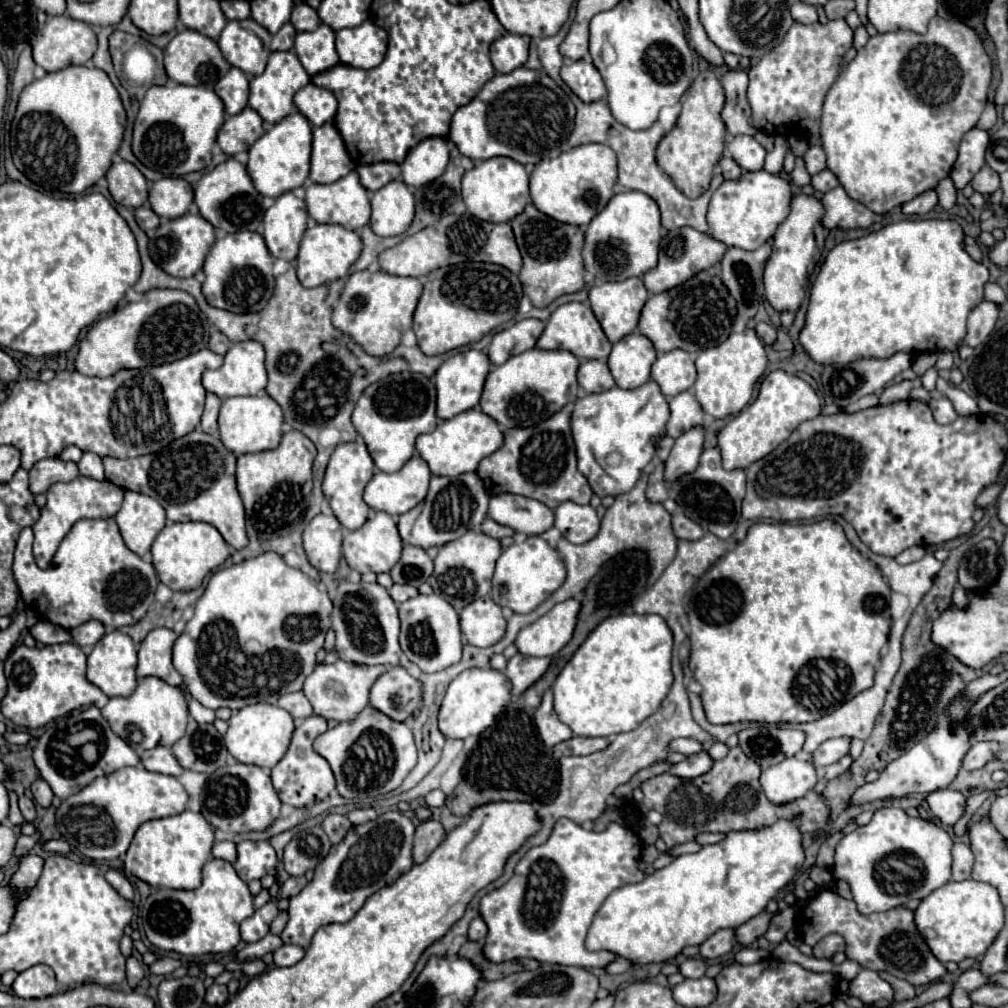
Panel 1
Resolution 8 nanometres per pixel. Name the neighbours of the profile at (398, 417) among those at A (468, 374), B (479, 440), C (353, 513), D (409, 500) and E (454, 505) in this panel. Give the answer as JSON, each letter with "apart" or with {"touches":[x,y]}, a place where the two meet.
{"A":{"touches":[435,398]},"B":{"touches":[424,433]},"C":{"touches":[368,451]},"D":{"touches":[399,468]},"E":"apart"}

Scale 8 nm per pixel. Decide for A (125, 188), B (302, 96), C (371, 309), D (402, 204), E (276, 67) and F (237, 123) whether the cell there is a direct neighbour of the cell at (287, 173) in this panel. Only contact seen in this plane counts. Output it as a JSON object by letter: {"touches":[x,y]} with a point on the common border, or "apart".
{"A":"apart","B":{"touches":[305,117]},"C":"apart","D":"apart","E":{"touches":[281,118]},"F":{"touches":[256,140]}}

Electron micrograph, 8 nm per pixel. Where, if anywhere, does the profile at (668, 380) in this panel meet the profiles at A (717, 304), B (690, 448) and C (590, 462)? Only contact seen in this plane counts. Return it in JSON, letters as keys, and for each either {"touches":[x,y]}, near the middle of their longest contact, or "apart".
{"A":{"touches":[677,348]},"B":"apart","C":{"touches":[659,387]}}

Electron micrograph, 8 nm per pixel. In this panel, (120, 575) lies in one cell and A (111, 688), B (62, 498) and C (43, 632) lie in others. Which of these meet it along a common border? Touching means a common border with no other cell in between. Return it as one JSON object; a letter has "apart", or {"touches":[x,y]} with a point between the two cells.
{"A":{"touches":[114,629]},"B":{"touches":[60,541]},"C":{"touches":[54,624]}}

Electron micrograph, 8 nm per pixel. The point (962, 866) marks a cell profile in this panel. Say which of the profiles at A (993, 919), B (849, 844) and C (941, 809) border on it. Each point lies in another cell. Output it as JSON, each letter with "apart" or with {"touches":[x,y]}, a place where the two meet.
{"A":{"touches":[960,880]},"B":{"touches":[952,859]},"C":"apart"}

